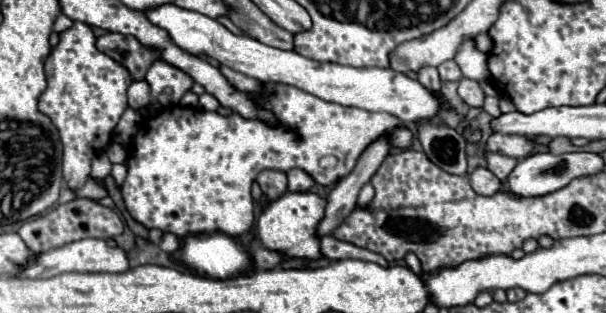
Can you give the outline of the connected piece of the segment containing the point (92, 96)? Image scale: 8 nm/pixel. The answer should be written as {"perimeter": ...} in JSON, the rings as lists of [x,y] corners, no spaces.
{"perimeter":[[[75,22],[61,34],[59,44],[45,62],[45,74],[49,86],[39,98],[39,110],[57,126],[63,142],[63,178],[71,190],[79,190],[89,178],[91,158],[99,150],[99,136],[101,148],[107,148],[113,128],[127,108],[131,78],[121,64],[95,48],[95,34],[83,22]]]}

